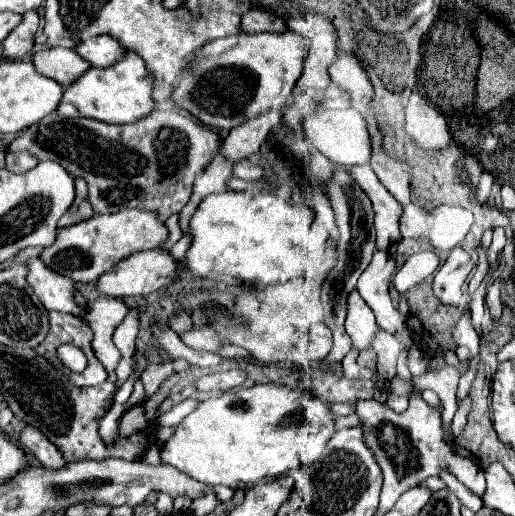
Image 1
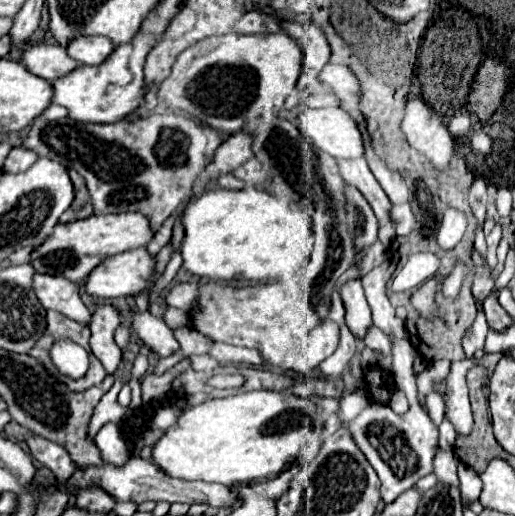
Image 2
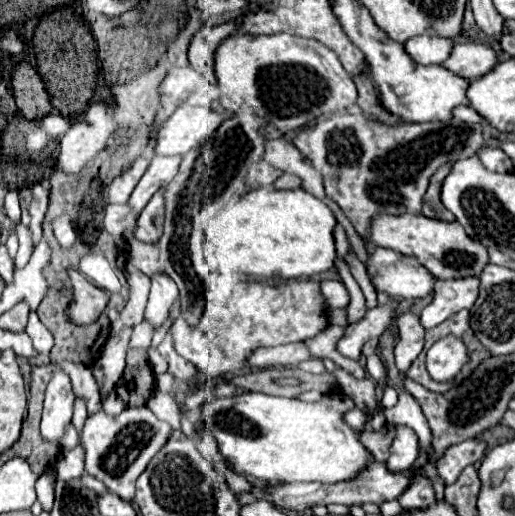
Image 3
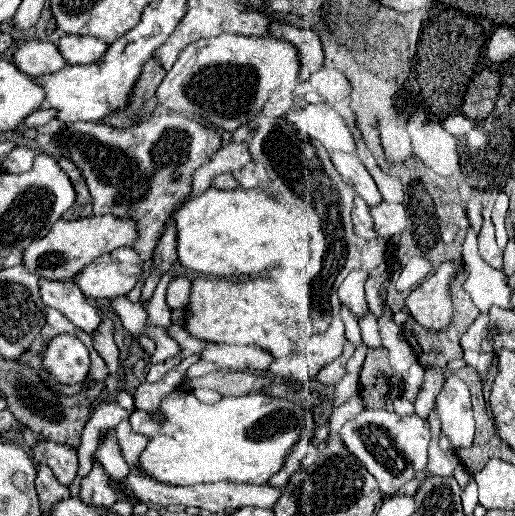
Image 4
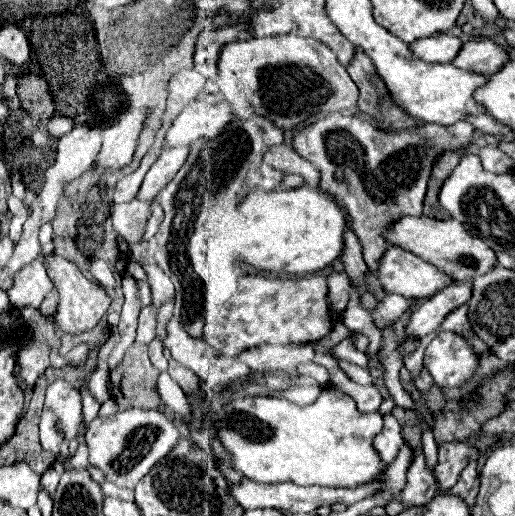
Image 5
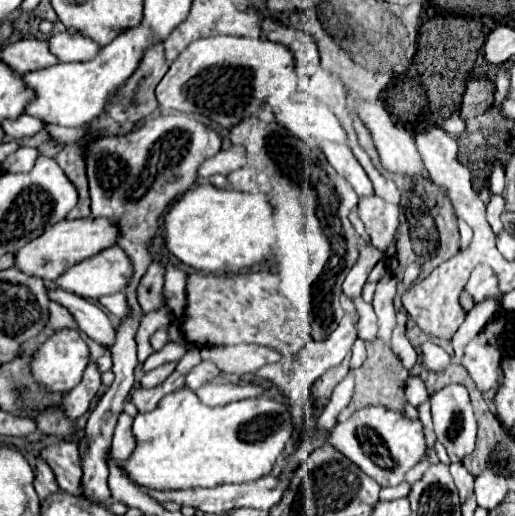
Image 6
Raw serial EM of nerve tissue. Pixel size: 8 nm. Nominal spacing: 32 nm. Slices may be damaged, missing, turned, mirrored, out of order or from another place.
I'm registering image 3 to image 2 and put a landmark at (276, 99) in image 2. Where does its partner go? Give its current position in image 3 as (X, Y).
(238, 99)

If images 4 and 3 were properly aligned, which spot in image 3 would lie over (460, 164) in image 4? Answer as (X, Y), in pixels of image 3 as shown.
(54, 164)

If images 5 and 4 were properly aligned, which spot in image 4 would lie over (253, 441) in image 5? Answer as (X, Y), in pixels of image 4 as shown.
(261, 441)

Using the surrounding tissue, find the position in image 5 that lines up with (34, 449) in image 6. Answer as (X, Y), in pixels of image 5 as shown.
(480, 449)

